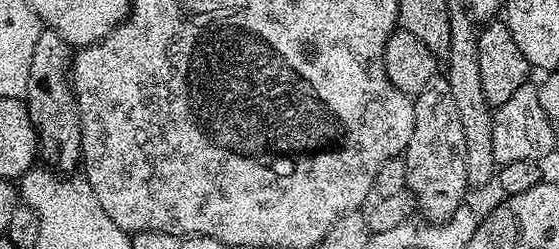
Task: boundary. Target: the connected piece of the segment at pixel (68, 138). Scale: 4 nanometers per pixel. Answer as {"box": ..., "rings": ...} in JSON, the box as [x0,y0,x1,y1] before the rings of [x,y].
{"box":[25,30,83,174],"rings":[[[43,30],[34,47],[25,95],[27,113],[35,127],[38,155],[48,169],[59,174],[74,173],[80,167],[83,155],[79,111],[75,91],[71,89],[72,59],[73,49],[65,42],[65,38],[61,38],[56,32]]]}

